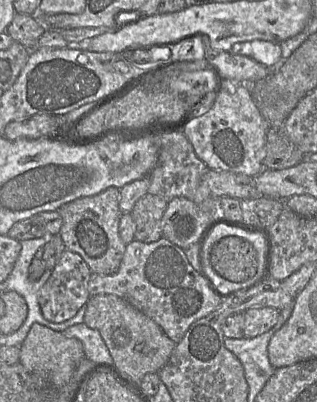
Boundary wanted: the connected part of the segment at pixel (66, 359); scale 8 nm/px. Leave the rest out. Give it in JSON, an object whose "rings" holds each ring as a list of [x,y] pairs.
{"rings":[[[34,323],[20,345],[19,363],[28,371],[38,374],[53,385],[66,385],[80,361],[85,358],[83,344],[79,339],[66,337],[60,331]]]}

